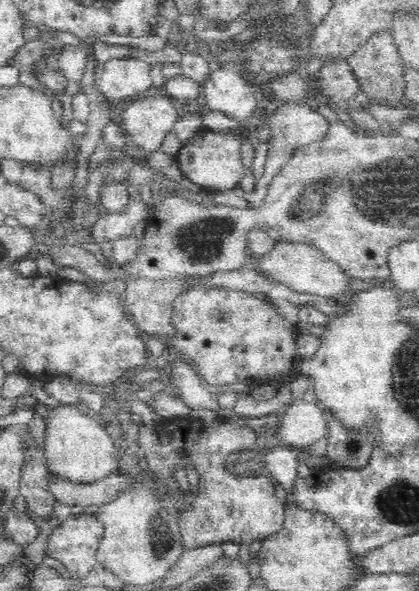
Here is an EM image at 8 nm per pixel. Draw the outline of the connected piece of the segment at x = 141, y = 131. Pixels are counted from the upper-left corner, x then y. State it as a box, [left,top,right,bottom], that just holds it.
[120,93,180,152]

